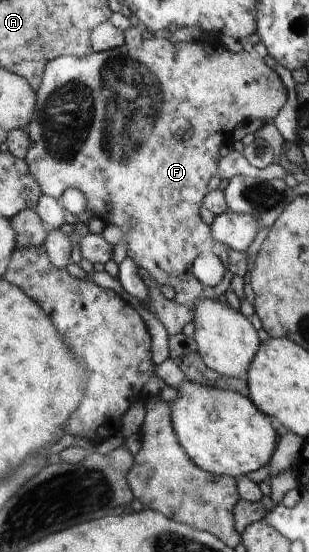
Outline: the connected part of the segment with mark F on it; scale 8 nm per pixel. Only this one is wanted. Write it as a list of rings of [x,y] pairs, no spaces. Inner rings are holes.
[[[131,26],[129,29],[124,31],[125,33],[125,40],[126,43],[122,46],[119,46],[118,48],[113,48],[104,52],[93,52],[90,56],[83,56],[83,57],[77,57],[77,56],[59,56],[55,58],[55,61],[51,60],[51,65],[47,66],[47,77],[42,77],[43,82],[43,89],[38,89],[36,91],[36,111],[32,115],[31,121],[29,122],[29,125],[26,127],[27,135],[30,139],[30,146],[26,153],[26,164],[30,168],[30,172],[34,174],[34,178],[39,181],[39,185],[42,186],[42,190],[44,194],[53,196],[55,198],[60,198],[62,196],[63,191],[67,189],[68,187],[74,187],[79,189],[79,191],[82,191],[85,194],[85,197],[87,198],[87,207],[90,212],[93,212],[96,217],[101,218],[103,221],[105,221],[107,224],[112,223],[117,225],[117,227],[120,227],[122,231],[122,241],[125,242],[125,245],[127,246],[127,258],[133,259],[135,263],[138,265],[138,267],[143,267],[143,269],[146,269],[148,271],[148,274],[152,277],[152,280],[154,281],[153,285],[149,286],[150,289],[150,299],[147,301],[148,305],[145,307],[149,307],[149,311],[151,314],[155,314],[157,316],[157,319],[161,321],[161,323],[165,326],[165,329],[167,330],[168,335],[178,334],[182,332],[183,327],[187,325],[187,323],[192,322],[194,320],[194,317],[196,315],[196,307],[199,304],[199,301],[202,301],[202,299],[209,298],[212,300],[217,300],[219,296],[224,295],[227,290],[230,289],[231,285],[231,279],[233,279],[234,273],[230,272],[230,269],[228,267],[229,258],[228,253],[230,250],[230,247],[227,247],[227,245],[220,244],[219,241],[217,241],[212,236],[212,229],[210,228],[209,224],[205,224],[204,222],[201,223],[201,217],[199,217],[199,209],[201,209],[201,201],[203,201],[203,198],[205,197],[205,194],[208,192],[207,190],[207,184],[209,183],[209,179],[215,175],[218,163],[220,160],[220,149],[221,146],[225,145],[230,140],[231,133],[233,132],[234,128],[237,127],[238,124],[244,123],[245,121],[249,119],[261,119],[265,122],[272,122],[277,115],[279,115],[279,110],[283,105],[285,105],[286,99],[287,99],[287,89],[285,88],[285,85],[283,82],[281,82],[281,78],[277,75],[277,72],[267,66],[264,62],[264,58],[260,57],[256,53],[252,52],[239,52],[239,53],[231,53],[231,51],[228,51],[225,46],[217,45],[217,47],[213,47],[213,45],[209,45],[209,43],[205,42],[201,39],[199,43],[196,42],[173,42],[170,38],[163,39],[163,36],[153,34],[153,33],[145,33],[141,27],[133,27]],[[205,251],[212,251],[219,257],[219,259],[222,261],[222,264],[226,267],[226,272],[224,273],[224,278],[221,280],[221,283],[219,285],[216,285],[215,287],[209,287],[206,285],[203,285],[192,272],[192,265],[195,259],[201,255],[201,253],[205,253]],[[164,285],[171,285],[173,289],[175,290],[175,297],[173,299],[167,299],[167,297],[163,296],[163,286]]]

